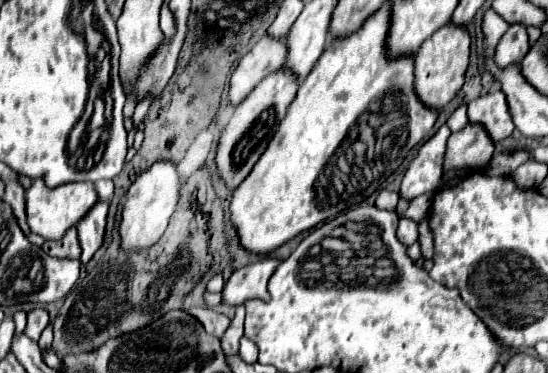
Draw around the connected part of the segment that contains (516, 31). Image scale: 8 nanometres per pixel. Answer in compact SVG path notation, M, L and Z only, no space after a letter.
M512 24L510 30L502 36L500 44L496 46L494 62L498 68L508 68L512 64L520 64L528 50L530 50L530 46L528 46L526 26Z

